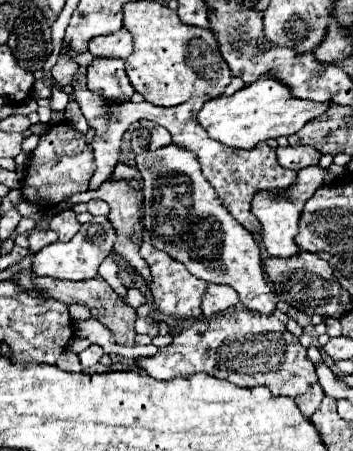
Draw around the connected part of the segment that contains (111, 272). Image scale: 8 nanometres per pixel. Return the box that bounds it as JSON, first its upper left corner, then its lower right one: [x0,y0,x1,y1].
[98,256,127,296]

